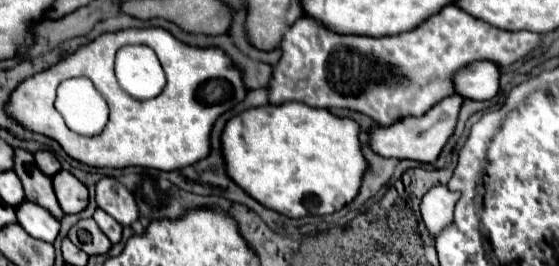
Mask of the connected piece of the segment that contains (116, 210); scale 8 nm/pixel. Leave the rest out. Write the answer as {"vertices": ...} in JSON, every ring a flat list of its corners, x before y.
{"vertices":[[105,176,97,182,95,200,97,200,99,208,103,208,107,214,111,214,123,226,133,224,139,216,133,194,111,176]]}

